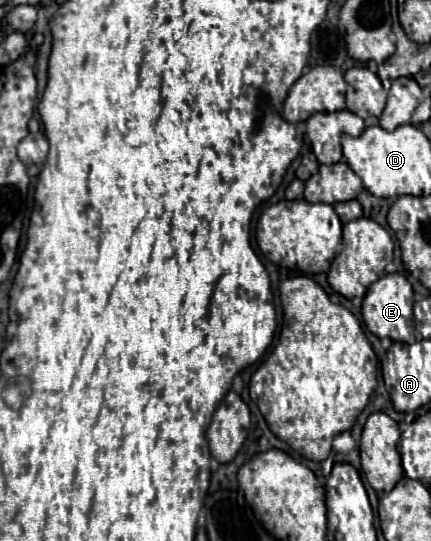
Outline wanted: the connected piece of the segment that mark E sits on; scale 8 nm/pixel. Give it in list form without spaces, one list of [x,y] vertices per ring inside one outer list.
[[[385,274],[373,286],[369,286],[363,298],[363,322],[369,332],[379,338],[391,338],[393,342],[415,342],[415,318],[413,318],[413,288],[403,274]]]

